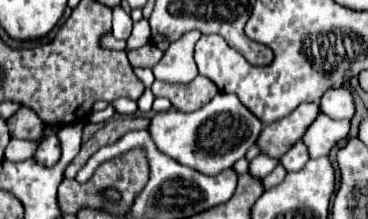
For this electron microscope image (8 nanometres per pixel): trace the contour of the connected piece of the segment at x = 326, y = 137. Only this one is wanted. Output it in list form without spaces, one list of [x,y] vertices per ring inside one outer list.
[[[320,115],[312,127],[304,133],[304,143],[308,143],[310,157],[322,157],[332,151],[342,139],[348,139],[350,121],[334,121],[328,115]]]

